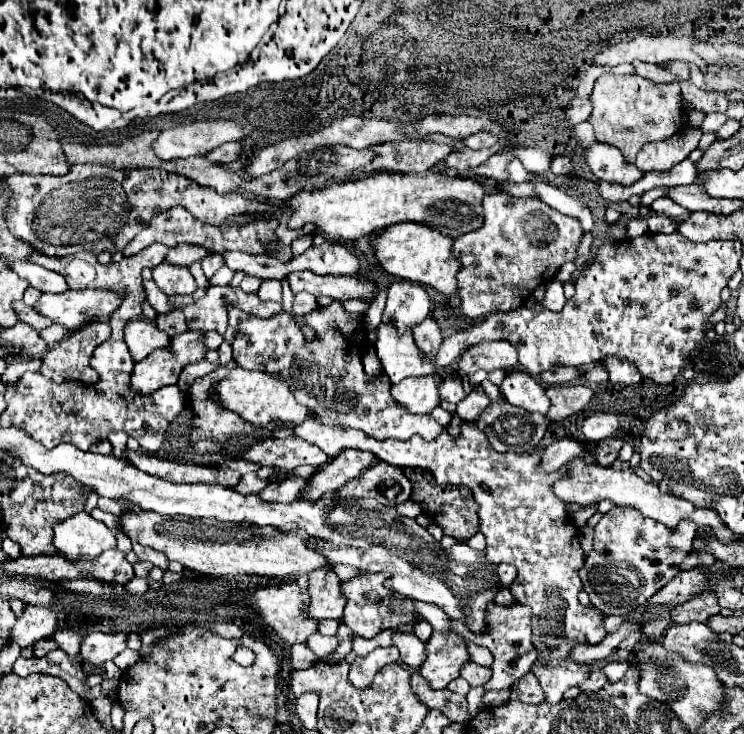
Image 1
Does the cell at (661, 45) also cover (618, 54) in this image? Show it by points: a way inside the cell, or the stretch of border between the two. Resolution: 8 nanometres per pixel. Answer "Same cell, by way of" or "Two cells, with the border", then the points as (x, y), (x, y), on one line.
Same cell, by way of (639, 51)

